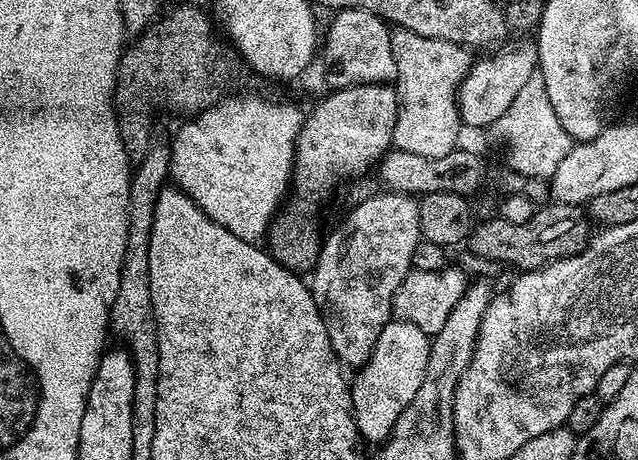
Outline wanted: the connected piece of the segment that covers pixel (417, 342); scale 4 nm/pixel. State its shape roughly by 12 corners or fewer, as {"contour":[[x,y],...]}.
{"contour":[[391,320],[352,379],[366,443],[386,442],[427,372],[430,335]]}

